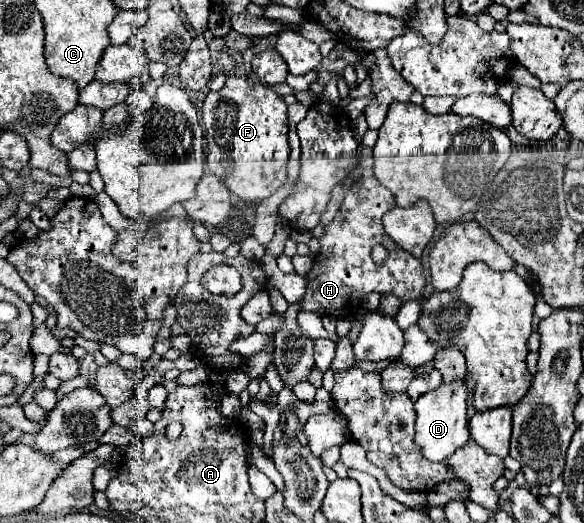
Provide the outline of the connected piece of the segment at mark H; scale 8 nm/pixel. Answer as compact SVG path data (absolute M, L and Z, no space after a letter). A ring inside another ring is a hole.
M360 177L344 197L334 221L326 227L326 233L320 237L320 253L314 257L314 265L306 275L306 295L302 299L300 309L316 311L320 315L332 317L352 317L362 303L362 297L370 291L378 291L382 295L396 295L402 301L418 299L424 289L424 273L422 263L414 255L408 255L404 249L396 247L396 243L382 229L382 215L394 207L392 193L382 187L374 177ZM382 243L390 255L386 263L376 265L370 259L370 249Z

